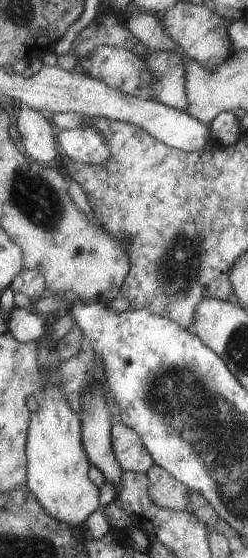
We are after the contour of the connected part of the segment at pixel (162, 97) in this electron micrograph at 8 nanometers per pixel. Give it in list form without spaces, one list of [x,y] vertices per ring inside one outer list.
[[[166,50],[151,51],[146,63],[154,75],[155,101],[186,111],[186,61],[177,52]]]

